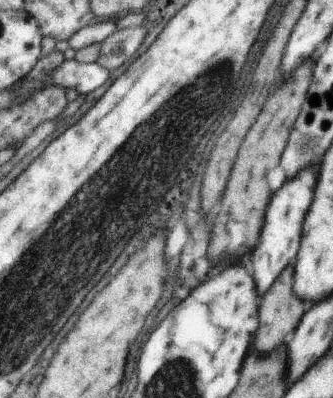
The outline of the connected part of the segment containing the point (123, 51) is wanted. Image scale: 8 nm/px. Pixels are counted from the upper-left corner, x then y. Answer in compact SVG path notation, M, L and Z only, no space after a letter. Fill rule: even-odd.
M143 25L137 28L116 30L101 42L96 62L108 71L112 68L119 68L121 64L125 64L127 60L131 60L135 56L145 35L146 28Z

